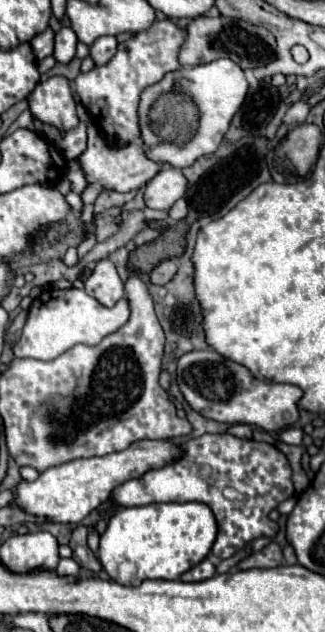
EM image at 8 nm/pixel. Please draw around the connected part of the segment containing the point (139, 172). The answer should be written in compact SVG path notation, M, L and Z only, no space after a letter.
M88 125L88 149L78 157L80 161L80 167L90 183L90 187L82 193L82 199L84 199L84 211L82 211L82 221L86 223L86 231L94 231L90 223L92 219L92 203L96 199L96 195L102 191L102 189L114 189L114 191L132 191L132 189L140 189L144 187L160 169L162 169L162 163L158 161L152 161L146 151L142 149L140 143L130 143L128 147L124 149L112 149L104 135L96 131L96 125Z

